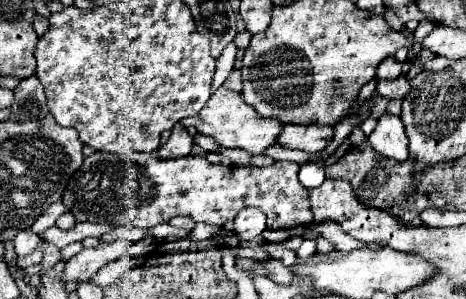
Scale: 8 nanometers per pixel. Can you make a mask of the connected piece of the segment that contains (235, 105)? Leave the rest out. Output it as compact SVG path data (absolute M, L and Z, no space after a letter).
M218 87L212 93L212 97L208 99L206 107L202 107L202 111L198 115L188 117L188 119L182 119L180 123L184 127L190 127L192 125L192 127L198 129L198 133L214 137L222 147L240 147L240 149L246 149L252 155L258 155L266 147L274 145L278 133L282 131L282 123L280 121L276 121L276 119L264 119L264 117L256 115L256 109L254 107L248 107L242 101L240 93L230 91L230 89L224 89L224 87Z

